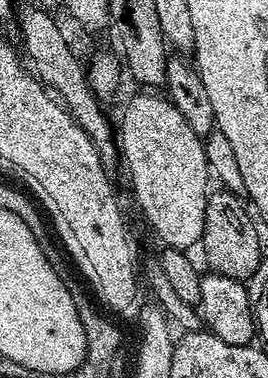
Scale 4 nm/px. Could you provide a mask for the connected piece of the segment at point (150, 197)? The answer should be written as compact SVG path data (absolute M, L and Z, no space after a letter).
M141 92L125 106L119 122L119 150L123 162L129 165L129 174L133 177L133 190L137 193L137 202L153 229L153 234L162 243L162 247L171 250L192 251L203 236L203 220L207 200L211 193L211 171L205 155L205 143L195 132L191 132L187 120L183 120L179 108L161 92Z

